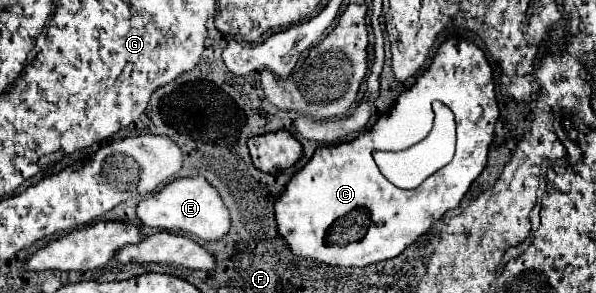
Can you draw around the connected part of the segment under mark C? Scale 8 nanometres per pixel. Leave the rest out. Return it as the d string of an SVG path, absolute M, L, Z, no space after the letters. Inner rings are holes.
M455 35L449 37L437 49L429 69L415 81L411 89L403 91L397 97L397 103L387 113L383 113L367 133L361 133L353 141L319 147L313 159L299 173L291 177L285 193L275 203L279 233L283 233L283 239L289 243L293 255L317 259L327 265L365 267L371 263L397 257L403 249L415 243L417 237L423 235L437 219L441 219L449 209L459 207L463 195L467 193L471 183L481 175L481 171L487 165L487 153L493 141L497 117L499 117L499 105L497 105L497 95L495 95L495 79L493 79L493 69L485 53L467 39L461 39ZM435 99L443 101L455 113L457 153L453 161L449 163L449 167L425 179L425 183L421 183L417 189L411 189L411 191L397 189L383 175L379 175L379 169L371 153L377 149L401 151L401 149L411 147L413 143L419 143L419 139L425 139L431 129L431 103Z

